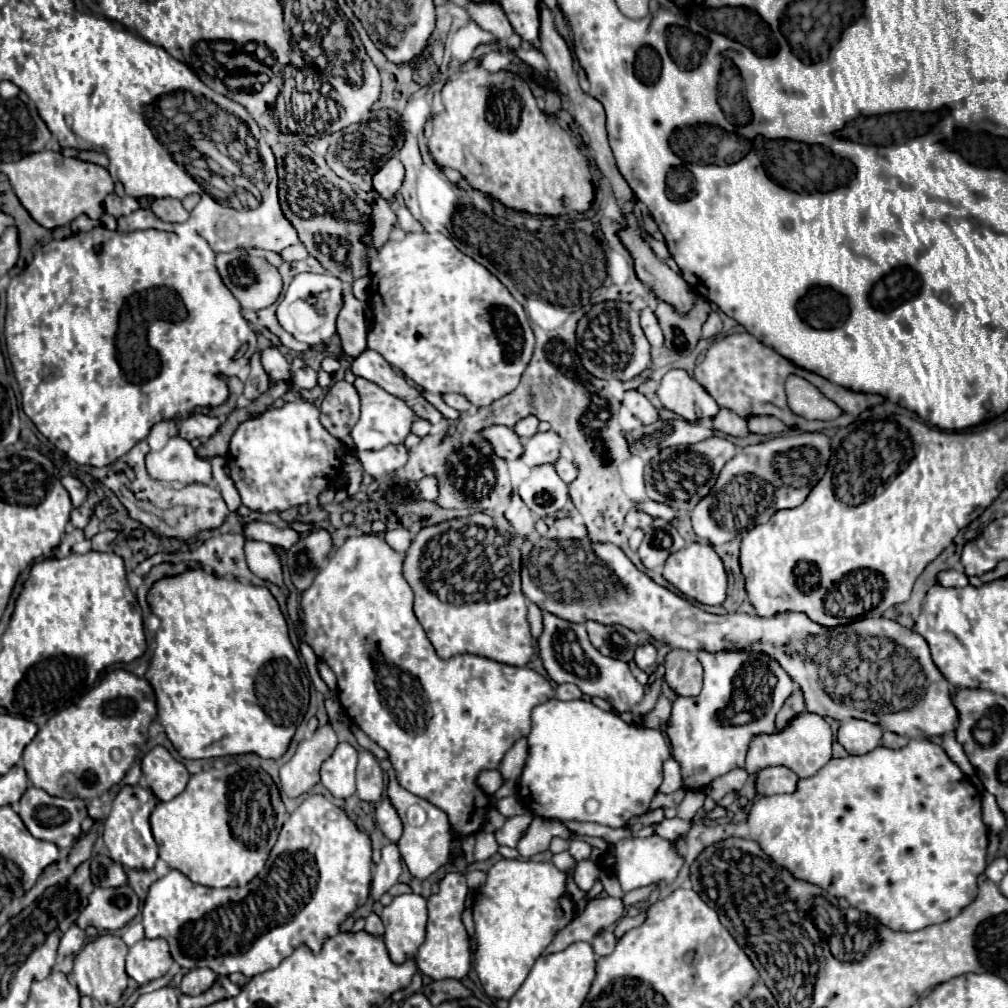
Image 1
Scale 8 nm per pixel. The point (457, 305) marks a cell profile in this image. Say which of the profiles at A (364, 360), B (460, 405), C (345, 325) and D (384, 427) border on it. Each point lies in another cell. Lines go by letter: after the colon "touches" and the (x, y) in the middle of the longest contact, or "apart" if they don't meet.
A: touches (386, 360)
B: touches (463, 396)
C: touches (366, 337)
D: apart

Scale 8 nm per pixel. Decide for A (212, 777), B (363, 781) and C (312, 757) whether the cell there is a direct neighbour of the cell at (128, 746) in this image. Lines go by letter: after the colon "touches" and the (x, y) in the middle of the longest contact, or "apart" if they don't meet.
A: apart
B: apart
C: apart

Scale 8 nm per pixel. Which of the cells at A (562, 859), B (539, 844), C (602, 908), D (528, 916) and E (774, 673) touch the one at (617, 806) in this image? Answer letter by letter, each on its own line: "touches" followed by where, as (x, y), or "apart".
A: apart
B: touches (550, 818)
C: apart
D: apart
E: touches (669, 745)

